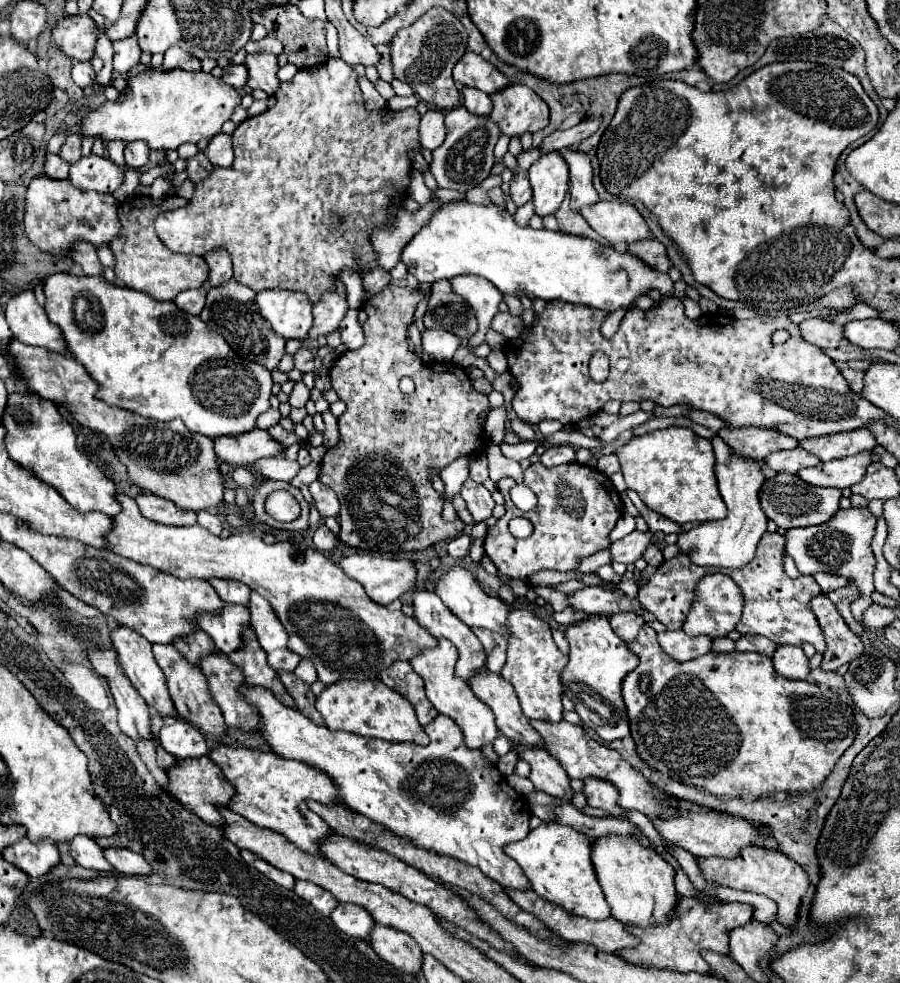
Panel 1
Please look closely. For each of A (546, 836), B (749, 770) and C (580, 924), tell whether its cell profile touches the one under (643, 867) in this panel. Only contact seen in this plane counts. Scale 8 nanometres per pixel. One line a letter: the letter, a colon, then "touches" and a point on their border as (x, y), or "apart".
A: touches (597, 879)
B: apart
C: touches (618, 920)

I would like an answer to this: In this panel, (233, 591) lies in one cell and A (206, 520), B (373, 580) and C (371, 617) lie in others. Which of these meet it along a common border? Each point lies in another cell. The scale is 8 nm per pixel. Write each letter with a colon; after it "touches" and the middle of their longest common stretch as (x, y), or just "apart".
A: apart
B: apart
C: touches (232, 579)

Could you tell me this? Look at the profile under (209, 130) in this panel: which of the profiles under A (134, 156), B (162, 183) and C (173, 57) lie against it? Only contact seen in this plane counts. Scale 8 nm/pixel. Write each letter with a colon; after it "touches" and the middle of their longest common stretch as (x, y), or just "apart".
A: touches (141, 140)
B: apart
C: touches (180, 68)

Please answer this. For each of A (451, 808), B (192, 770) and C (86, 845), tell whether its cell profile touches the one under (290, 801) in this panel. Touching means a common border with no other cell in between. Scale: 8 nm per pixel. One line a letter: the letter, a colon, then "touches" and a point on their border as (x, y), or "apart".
A: touches (309, 766)
B: touches (224, 777)
C: apart

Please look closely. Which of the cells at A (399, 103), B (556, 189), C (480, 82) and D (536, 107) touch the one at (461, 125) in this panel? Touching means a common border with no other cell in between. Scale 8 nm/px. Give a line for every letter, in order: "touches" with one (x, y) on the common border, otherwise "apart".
A: apart
B: apart
C: apart
D: touches (495, 124)

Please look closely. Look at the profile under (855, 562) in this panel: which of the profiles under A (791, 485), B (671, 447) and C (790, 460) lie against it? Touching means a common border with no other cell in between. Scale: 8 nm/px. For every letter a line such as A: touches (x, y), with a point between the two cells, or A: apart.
A: touches (814, 524)
B: apart
C: apart

